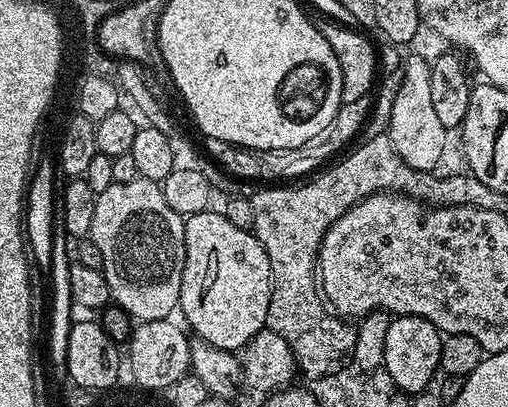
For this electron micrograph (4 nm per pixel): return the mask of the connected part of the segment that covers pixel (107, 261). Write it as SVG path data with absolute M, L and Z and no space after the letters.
M137 177L131 184L113 181L111 188L98 194L95 220L91 220L89 238L101 253L101 270L109 285L109 297L129 313L138 323L169 318L178 309L185 263L185 218L175 213L163 200L160 185Z

